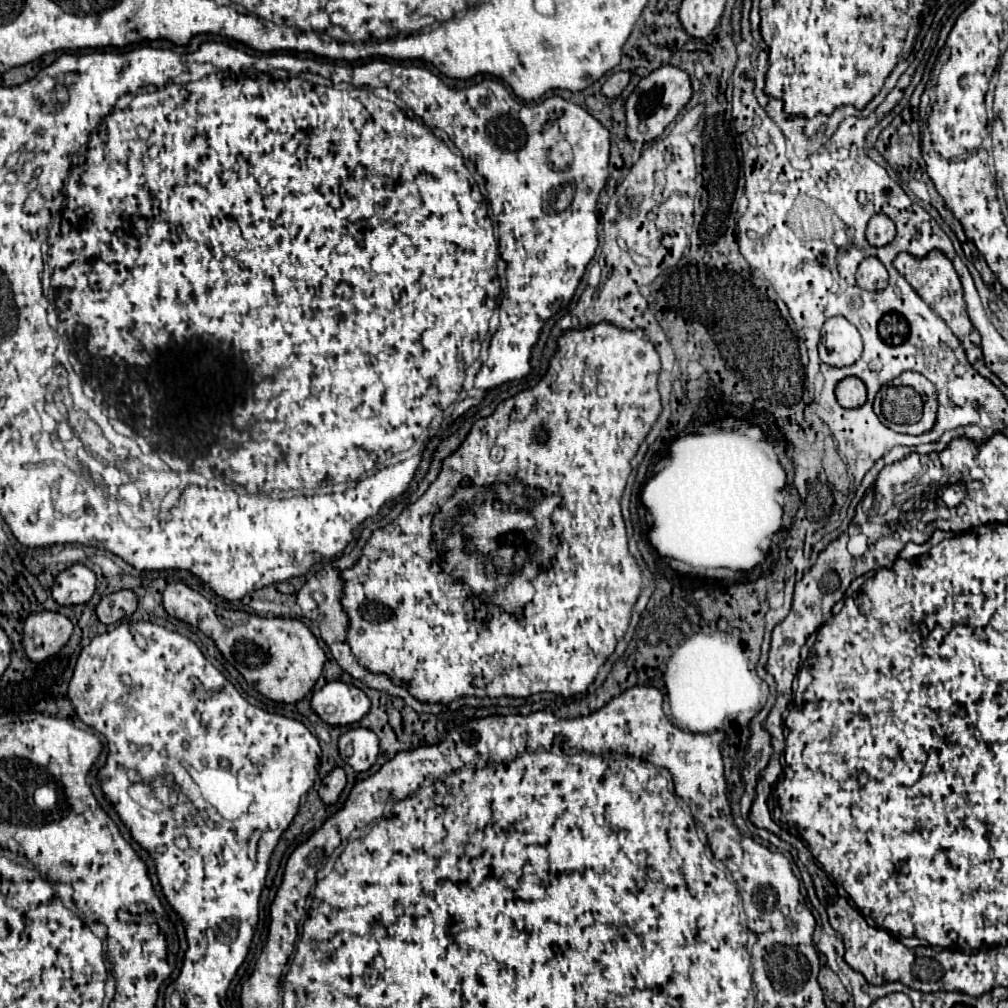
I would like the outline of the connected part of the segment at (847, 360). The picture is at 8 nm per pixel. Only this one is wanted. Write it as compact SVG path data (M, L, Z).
M830 317L822 327L820 359L834 367L846 367L860 359L862 337L844 317Z

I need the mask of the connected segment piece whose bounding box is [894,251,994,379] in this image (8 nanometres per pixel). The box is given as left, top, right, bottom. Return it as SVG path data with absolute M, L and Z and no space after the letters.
M930 251L928 255L924 255L922 259L910 255L910 253L898 253L896 259L894 259L894 267L896 271L912 285L912 289L950 325L950 329L962 339L964 343L964 349L966 349L966 355L968 355L968 361L972 363L972 367L984 375L984 377L994 377L990 373L990 369L984 365L984 359L982 359L982 351L978 345L974 345L970 341L970 333L974 329L974 325L970 323L968 319L968 313L966 313L966 303L964 303L964 297L962 297L962 283L960 283L960 277L954 269L954 265L950 263L950 259L946 255L942 255L942 251Z

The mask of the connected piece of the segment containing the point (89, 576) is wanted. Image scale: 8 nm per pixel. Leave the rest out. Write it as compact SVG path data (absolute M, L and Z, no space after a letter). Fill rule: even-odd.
M76 563L58 573L52 587L52 597L60 605L80 605L92 599L94 589L96 589L94 571L82 563Z

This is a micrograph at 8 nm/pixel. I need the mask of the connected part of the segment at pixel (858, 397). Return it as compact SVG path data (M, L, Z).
M846 377L836 385L836 399L846 409L860 407L866 403L866 385L858 377Z

